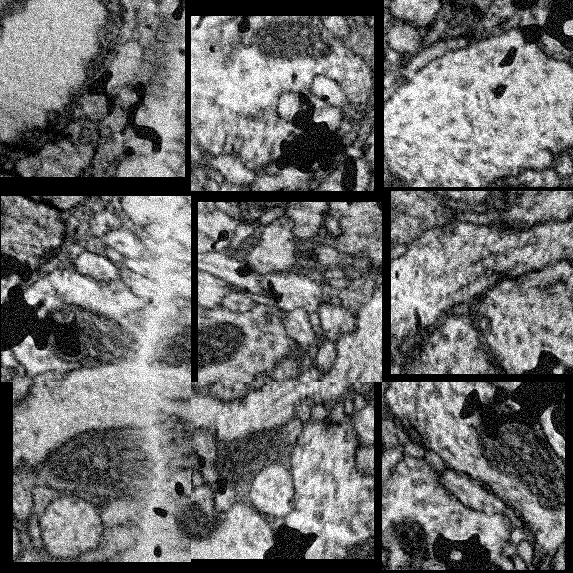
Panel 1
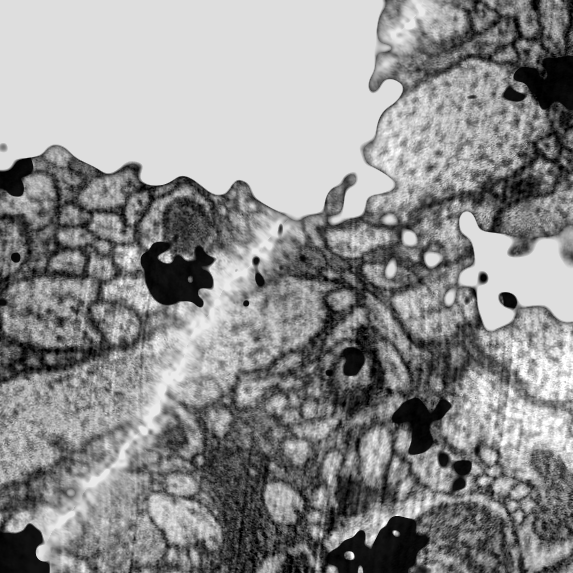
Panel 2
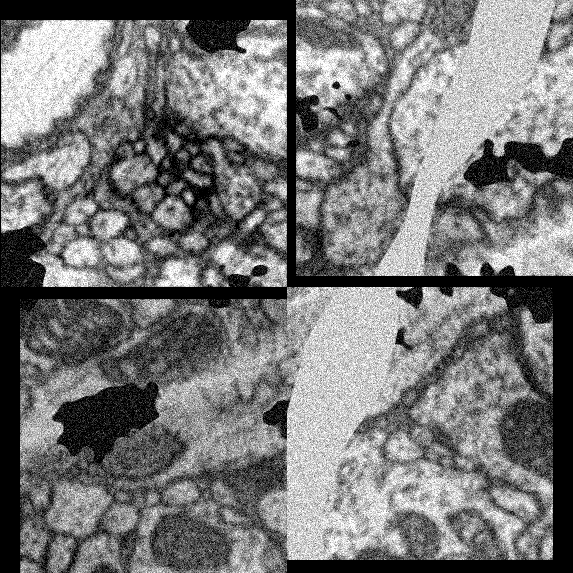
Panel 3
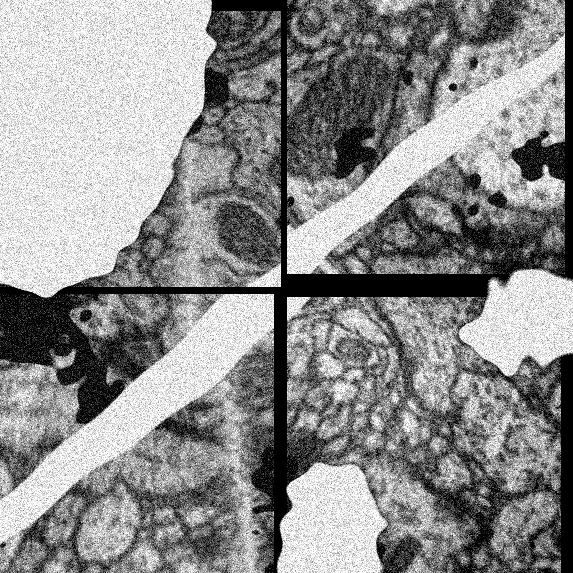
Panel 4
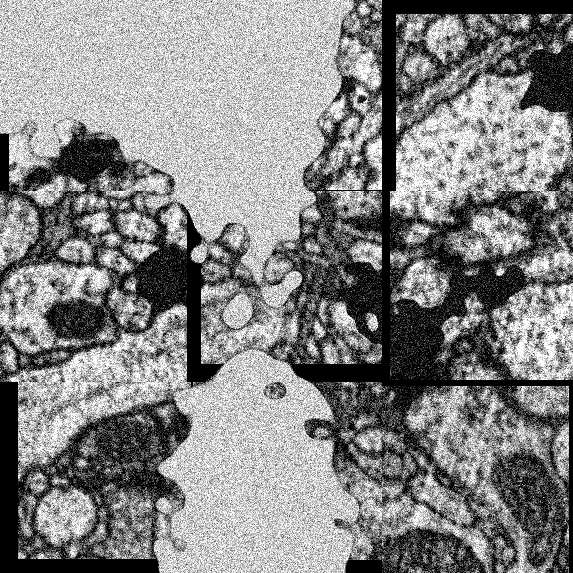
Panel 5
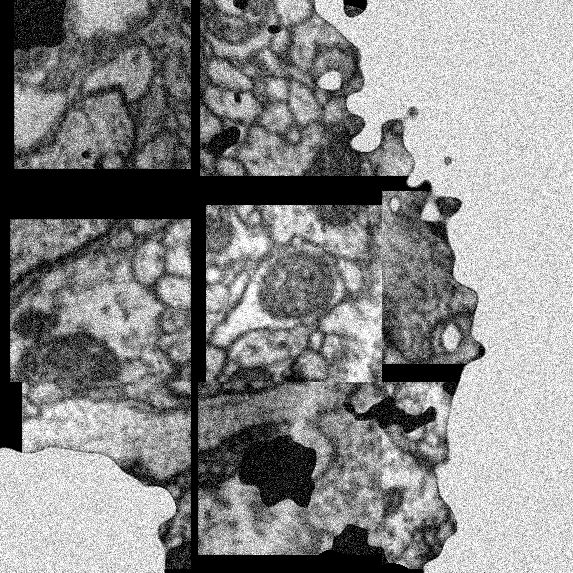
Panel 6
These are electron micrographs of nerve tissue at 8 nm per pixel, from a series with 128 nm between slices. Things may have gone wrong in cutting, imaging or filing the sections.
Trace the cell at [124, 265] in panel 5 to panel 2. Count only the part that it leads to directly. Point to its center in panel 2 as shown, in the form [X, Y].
[100, 268]

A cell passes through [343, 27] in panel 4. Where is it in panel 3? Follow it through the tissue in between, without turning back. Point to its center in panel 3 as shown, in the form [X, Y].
[237, 184]

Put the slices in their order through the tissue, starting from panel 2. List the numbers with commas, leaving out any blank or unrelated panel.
2, 5, 1, 3, 6, 4

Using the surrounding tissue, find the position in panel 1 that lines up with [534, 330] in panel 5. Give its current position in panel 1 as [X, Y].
[511, 305]

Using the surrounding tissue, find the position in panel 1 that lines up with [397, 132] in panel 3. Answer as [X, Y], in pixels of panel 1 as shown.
[402, 121]

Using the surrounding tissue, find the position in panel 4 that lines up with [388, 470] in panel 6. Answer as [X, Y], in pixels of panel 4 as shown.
[412, 509]

